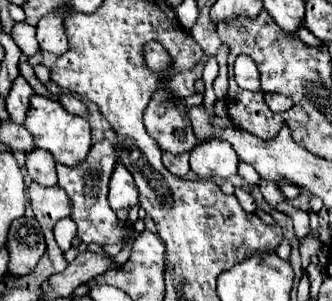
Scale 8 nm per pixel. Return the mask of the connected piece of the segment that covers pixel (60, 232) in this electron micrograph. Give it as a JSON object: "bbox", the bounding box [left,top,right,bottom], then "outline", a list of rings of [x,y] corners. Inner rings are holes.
{"bbox":[53,222,77,252],"outline":[[[57,222],[53,234],[55,234],[57,246],[59,246],[63,252],[67,252],[67,250],[71,248],[71,242],[73,242],[73,238],[75,238],[75,230],[77,230],[75,222]]]}

